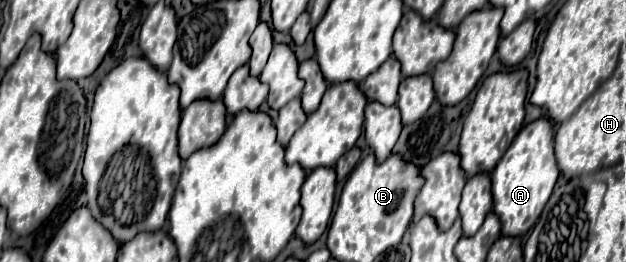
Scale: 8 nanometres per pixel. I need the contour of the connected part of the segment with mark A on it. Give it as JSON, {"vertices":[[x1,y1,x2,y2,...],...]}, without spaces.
{"vertices":[[540,118,520,130,492,172,494,214,502,224,502,236,524,236,534,228,534,222,538,222,546,202,550,200,558,176,560,170,554,158,554,126,550,120]]}

